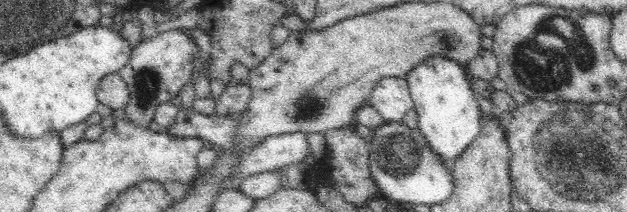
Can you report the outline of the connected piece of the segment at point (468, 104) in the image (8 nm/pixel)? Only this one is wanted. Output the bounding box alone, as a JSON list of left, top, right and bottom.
[406,57,481,160]

